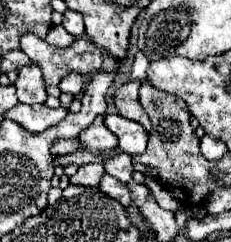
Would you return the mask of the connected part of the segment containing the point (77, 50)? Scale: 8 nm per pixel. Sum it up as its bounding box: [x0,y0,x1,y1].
[20,33,102,85]

